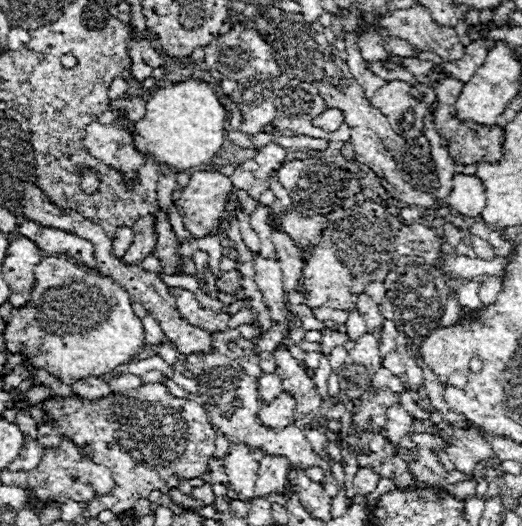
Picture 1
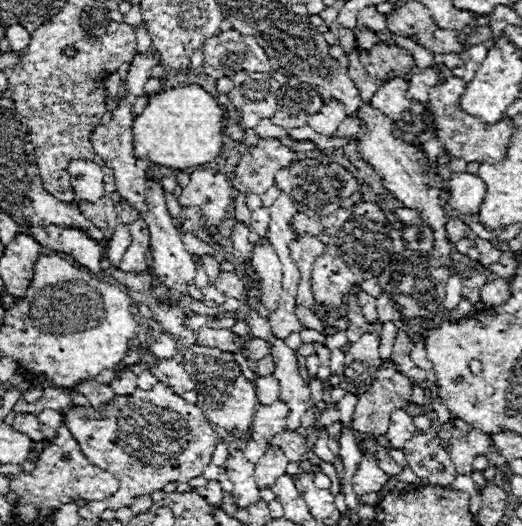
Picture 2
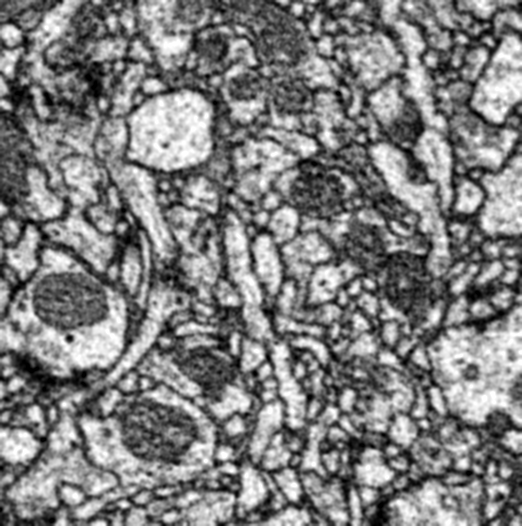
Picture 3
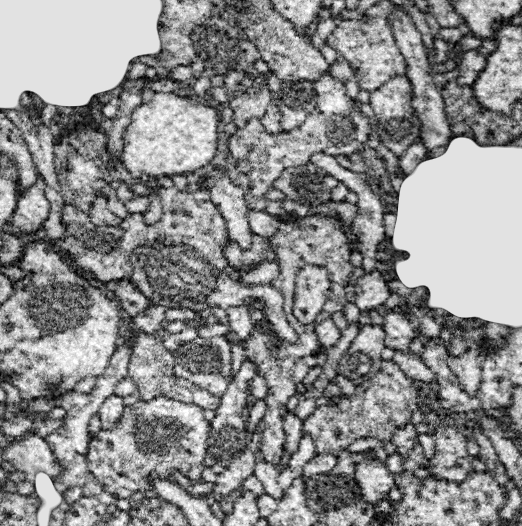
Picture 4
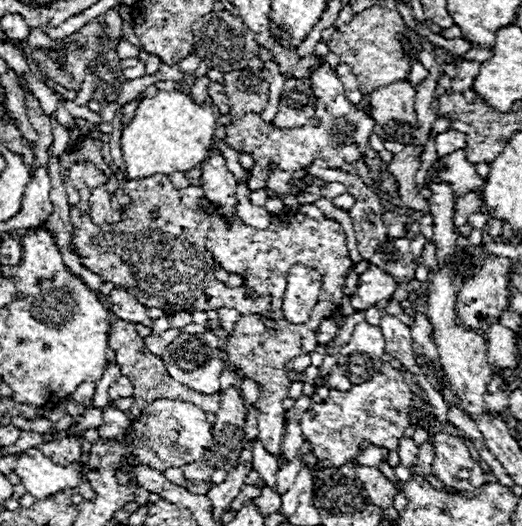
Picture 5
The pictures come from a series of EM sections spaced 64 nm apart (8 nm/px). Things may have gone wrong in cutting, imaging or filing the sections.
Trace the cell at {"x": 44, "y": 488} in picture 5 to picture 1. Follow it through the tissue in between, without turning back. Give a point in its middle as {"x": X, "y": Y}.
{"x": 1, "y": 441}

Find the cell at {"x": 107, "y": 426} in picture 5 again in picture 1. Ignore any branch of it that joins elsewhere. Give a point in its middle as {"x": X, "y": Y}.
{"x": 90, "y": 387}

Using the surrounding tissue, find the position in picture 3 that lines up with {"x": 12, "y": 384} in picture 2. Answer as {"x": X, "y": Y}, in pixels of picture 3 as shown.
{"x": 17, "y": 375}

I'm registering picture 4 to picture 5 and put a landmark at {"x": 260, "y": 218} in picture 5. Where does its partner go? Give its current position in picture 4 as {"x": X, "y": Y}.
{"x": 266, "y": 218}

